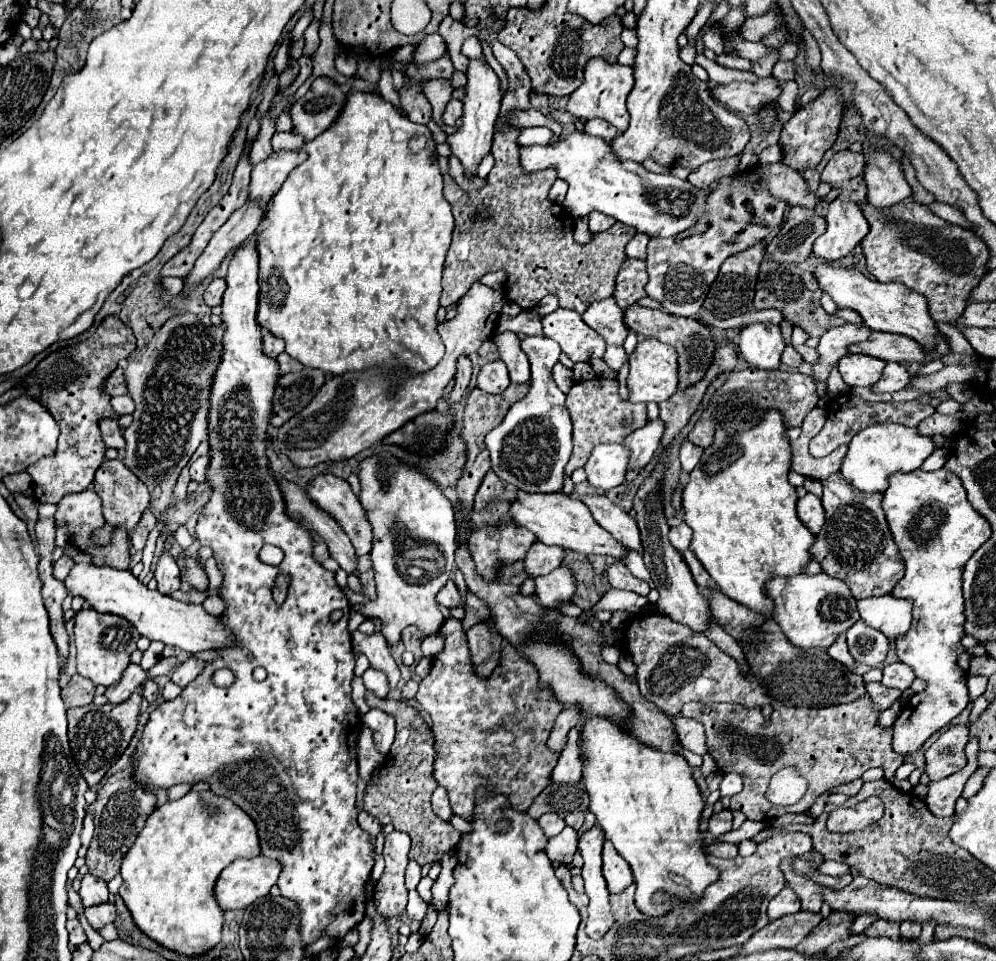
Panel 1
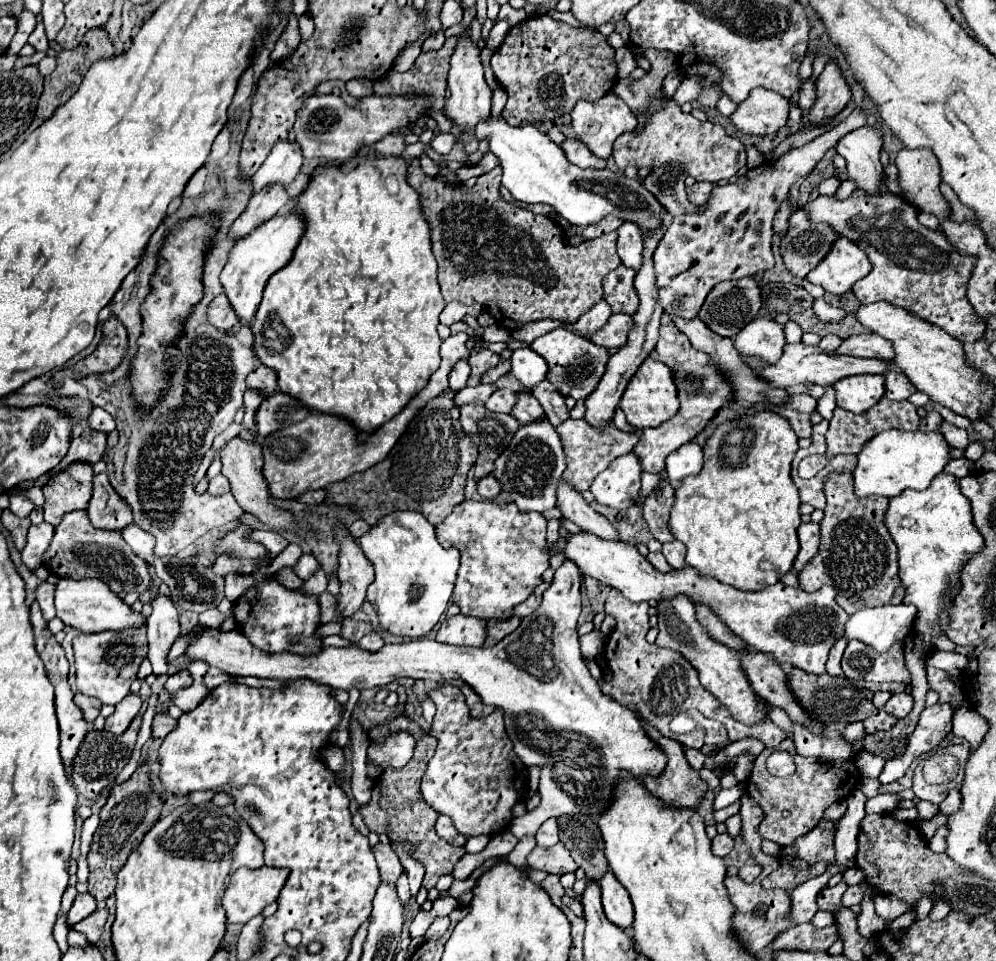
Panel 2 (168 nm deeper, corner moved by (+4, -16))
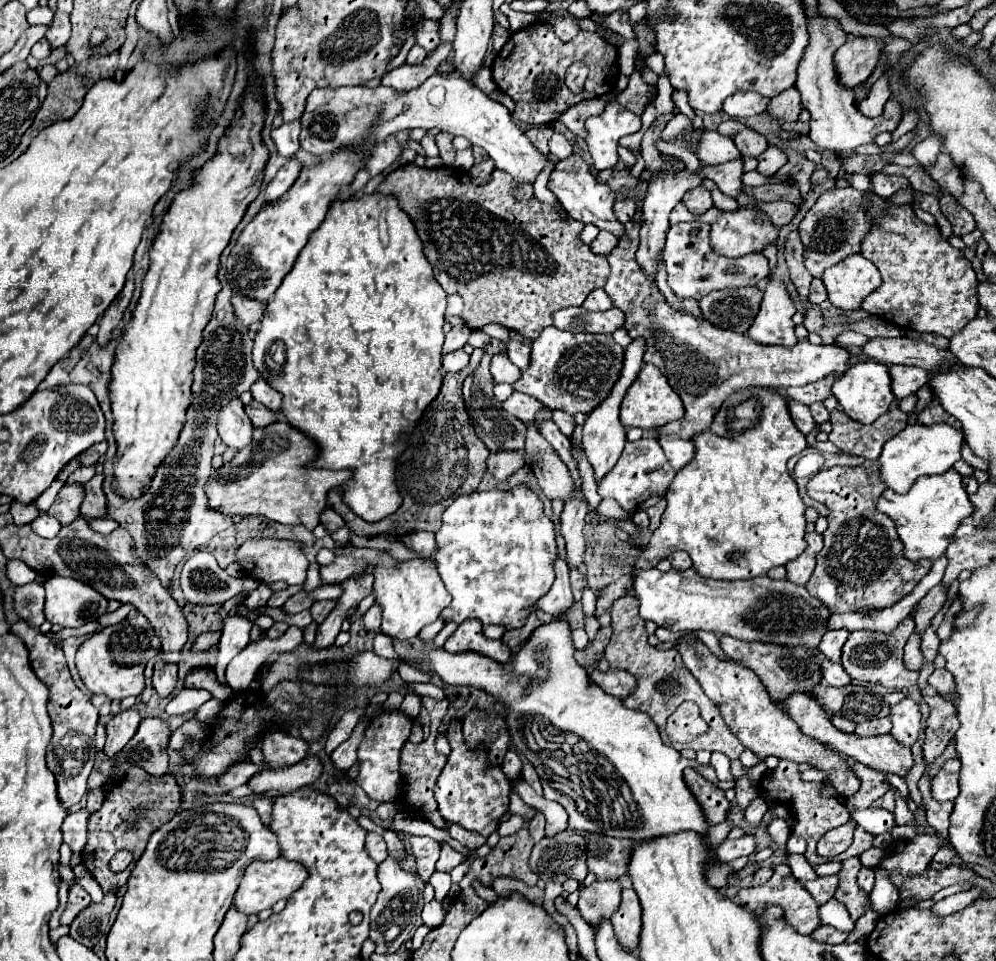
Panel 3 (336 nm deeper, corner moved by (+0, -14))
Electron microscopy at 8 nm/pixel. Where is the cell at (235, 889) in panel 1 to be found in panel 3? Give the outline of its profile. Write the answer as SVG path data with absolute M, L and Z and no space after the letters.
M279 856L277 860L271 860L271 862L251 862L243 874L243 880L239 884L239 890L235 892L235 900L233 900L233 906L251 916L251 914L259 914L261 910L265 908L271 908L277 900L281 898L289 898L301 884L303 880L307 878L307 870L303 864L299 862L291 862L291 860L285 860L283 856Z

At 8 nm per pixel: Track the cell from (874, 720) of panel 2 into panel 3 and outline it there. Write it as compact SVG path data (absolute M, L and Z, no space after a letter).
M871 718L867 722L857 724L855 734L859 736L875 736L875 734L887 734L891 730L891 720L889 718Z

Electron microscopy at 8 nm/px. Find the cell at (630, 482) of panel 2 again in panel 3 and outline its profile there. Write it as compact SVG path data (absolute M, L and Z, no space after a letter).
M641 438L637 442L627 442L625 450L621 454L621 458L617 460L617 464L613 466L611 472L607 472L599 486L597 492L601 498L613 498L617 500L617 504L633 514L637 510L647 510L649 506L657 504L661 500L661 496L665 494L665 490L669 488L671 480L675 478L675 470L671 468L671 464L667 462L659 442L655 442L657 438Z

